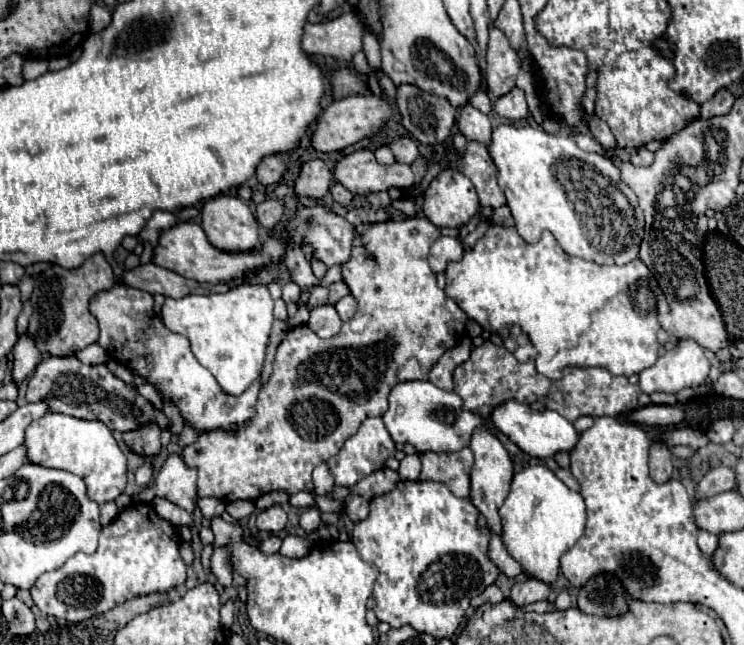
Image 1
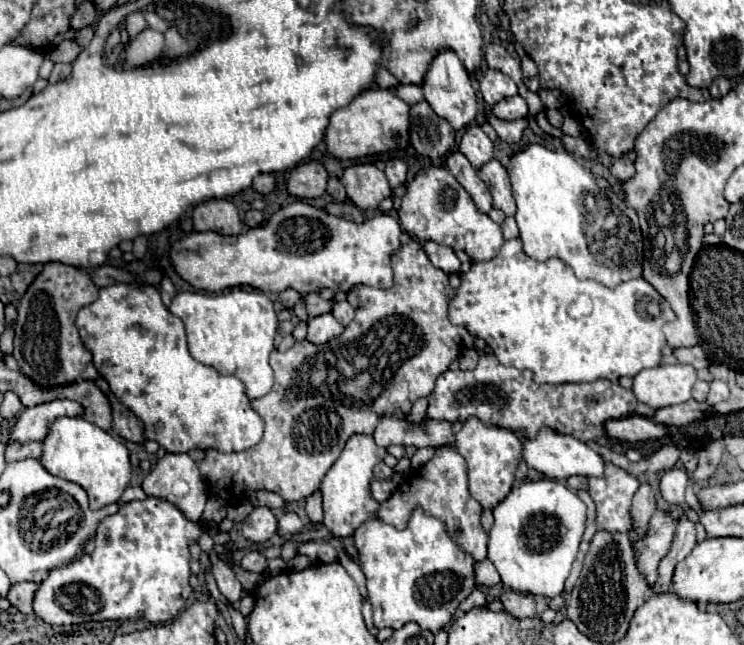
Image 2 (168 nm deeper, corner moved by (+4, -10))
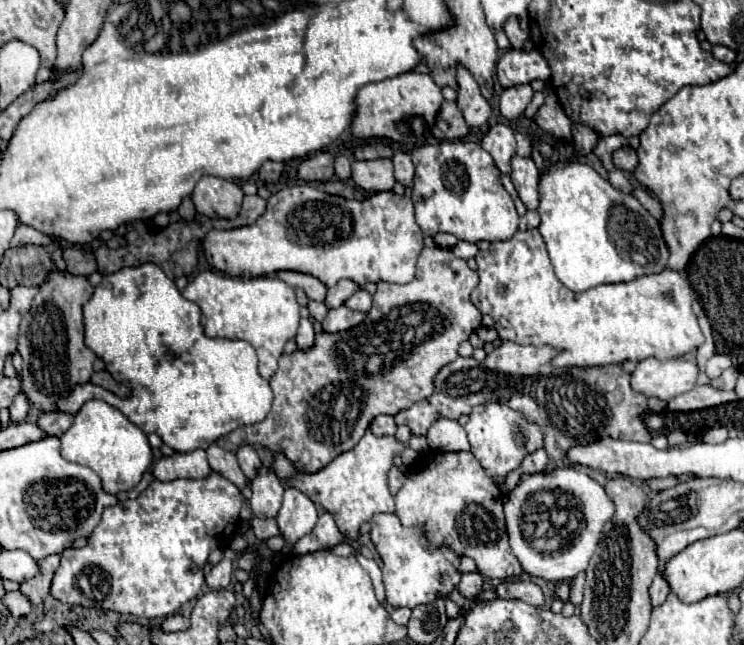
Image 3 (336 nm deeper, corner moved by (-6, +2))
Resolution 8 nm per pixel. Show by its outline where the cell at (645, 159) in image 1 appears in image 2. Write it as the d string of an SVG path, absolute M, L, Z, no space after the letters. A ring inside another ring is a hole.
M619 158L619 160L615 160L615 162L613 162L613 166L611 166L611 174L613 174L619 182L629 180L629 178L633 176L633 172L635 172L633 162L631 162L631 160L627 160L627 158Z

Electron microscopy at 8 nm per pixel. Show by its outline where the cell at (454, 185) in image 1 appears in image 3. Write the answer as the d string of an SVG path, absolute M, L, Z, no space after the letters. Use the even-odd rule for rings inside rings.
M439 142L411 152L415 164L413 204L419 228L435 236L449 232L465 242L499 242L517 232L519 216L511 196L499 182L499 170L489 152L475 142Z

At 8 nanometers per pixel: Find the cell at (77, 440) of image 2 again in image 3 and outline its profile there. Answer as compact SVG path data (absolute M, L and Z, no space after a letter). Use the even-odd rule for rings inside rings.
M89 400L77 412L71 428L61 436L61 456L69 462L77 462L95 470L103 480L103 490L107 494L135 488L153 460L145 432L129 422L119 410L101 400Z

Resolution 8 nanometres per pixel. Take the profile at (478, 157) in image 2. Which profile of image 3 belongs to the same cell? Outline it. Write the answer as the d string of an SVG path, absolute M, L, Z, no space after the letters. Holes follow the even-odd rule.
M505 124L491 126L481 140L481 148L493 156L495 166L501 170L501 174L509 174L509 160L515 154L513 130L509 126Z

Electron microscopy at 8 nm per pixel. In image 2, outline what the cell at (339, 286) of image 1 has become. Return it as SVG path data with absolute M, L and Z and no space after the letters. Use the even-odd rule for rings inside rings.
M303 294L301 302L305 304L309 318L315 318L315 316L321 316L325 312L331 312L331 308L333 308L333 302L323 300L319 294Z

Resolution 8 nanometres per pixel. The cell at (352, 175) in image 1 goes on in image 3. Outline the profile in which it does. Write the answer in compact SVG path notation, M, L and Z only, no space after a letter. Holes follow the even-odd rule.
M353 160L353 182L367 192L391 190L395 184L391 160Z

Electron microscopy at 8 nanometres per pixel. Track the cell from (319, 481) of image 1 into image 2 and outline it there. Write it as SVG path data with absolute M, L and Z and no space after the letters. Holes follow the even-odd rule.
M319 490L313 492L313 494L307 498L305 510L307 510L307 516L309 516L311 524L323 522L323 508L321 508L321 494L319 494Z

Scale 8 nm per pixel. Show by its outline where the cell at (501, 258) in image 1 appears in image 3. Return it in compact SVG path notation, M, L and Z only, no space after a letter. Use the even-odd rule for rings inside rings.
M531 228L531 230L519 230L511 240L505 240L505 242L493 242L489 250L485 252L479 252L475 256L477 260L477 266L479 266L479 286L473 290L471 294L471 302L481 310L481 314L487 314L493 318L493 322L499 326L495 328L499 338L501 340L513 340L517 344L533 344L533 346L551 346L557 350L557 356L551 358L551 366L605 366L605 364L623 364L625 360L631 360L631 362L641 362L643 358L649 358L649 356L655 356L659 360L669 360L669 358L677 358L677 356L683 356L691 350L695 350L701 342L703 342L703 334L699 330L699 324L697 324L697 318L691 310L691 288L687 284L687 280L679 274L679 272L673 272L673 270L663 270L659 274L651 274L651 276L639 276L631 282L619 282L619 284L601 284L601 286L595 286L595 288L589 288L587 292L573 292L569 288L565 288L559 278L555 276L553 272L553 264L547 256L547 248L545 248L545 242L539 234L537 228Z

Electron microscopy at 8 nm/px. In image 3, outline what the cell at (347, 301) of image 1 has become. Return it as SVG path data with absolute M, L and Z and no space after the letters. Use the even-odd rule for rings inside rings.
M357 290L357 292L345 302L345 306L351 308L351 310L369 312L369 308L371 308L371 294L365 292L365 290Z

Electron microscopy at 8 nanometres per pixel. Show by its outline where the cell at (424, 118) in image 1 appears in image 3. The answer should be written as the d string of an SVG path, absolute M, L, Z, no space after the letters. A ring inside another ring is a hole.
M445 100L441 104L439 116L435 118L435 126L431 132L437 140L459 140L469 132L469 126L467 126L457 102Z

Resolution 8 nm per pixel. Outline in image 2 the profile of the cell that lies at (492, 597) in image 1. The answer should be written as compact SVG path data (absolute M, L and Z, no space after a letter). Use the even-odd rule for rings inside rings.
M477 588L459 604L459 608L463 610L463 612L469 612L471 608L477 608L477 606L485 606L485 596L483 596L483 592L479 592Z

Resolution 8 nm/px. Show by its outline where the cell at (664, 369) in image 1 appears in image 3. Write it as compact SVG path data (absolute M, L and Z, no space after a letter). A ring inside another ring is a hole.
M645 358L631 374L631 388L661 400L671 400L683 392L689 392L697 382L699 368L687 358Z

